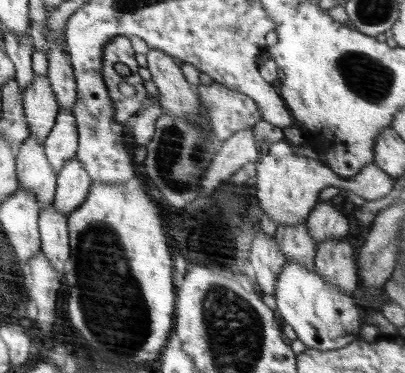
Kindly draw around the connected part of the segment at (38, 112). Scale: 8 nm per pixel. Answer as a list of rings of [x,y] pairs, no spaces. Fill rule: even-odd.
[[[36,75],[33,85],[26,90],[25,108],[32,136],[36,134],[45,143],[60,117],[58,94],[49,75]]]

